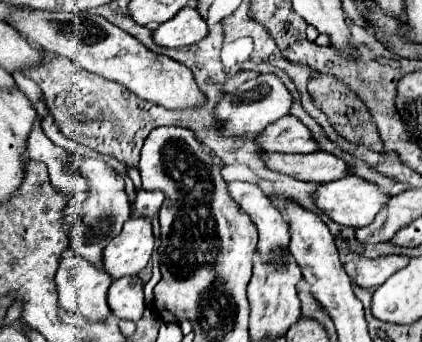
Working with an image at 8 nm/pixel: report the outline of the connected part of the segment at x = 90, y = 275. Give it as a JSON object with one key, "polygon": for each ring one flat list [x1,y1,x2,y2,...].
{"polygon":[[80,256,60,258,58,272,56,272,56,292,58,292,58,302,62,308,80,314,90,322,106,320,112,316,110,306,106,302,106,292,110,284,112,284,112,278,102,268,96,268,88,260,82,260]]}

